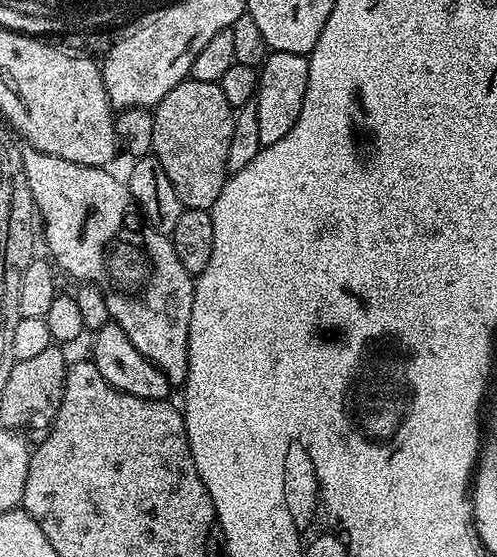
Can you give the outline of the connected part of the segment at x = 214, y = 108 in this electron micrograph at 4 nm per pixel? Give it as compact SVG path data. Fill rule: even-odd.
M184 79L153 109L152 122L152 155L164 166L164 174L168 174L168 182L172 182L172 190L180 198L183 208L210 209L220 198L220 190L224 190L228 179L228 146L232 146L232 130L236 109L224 98L221 83L196 82Z

